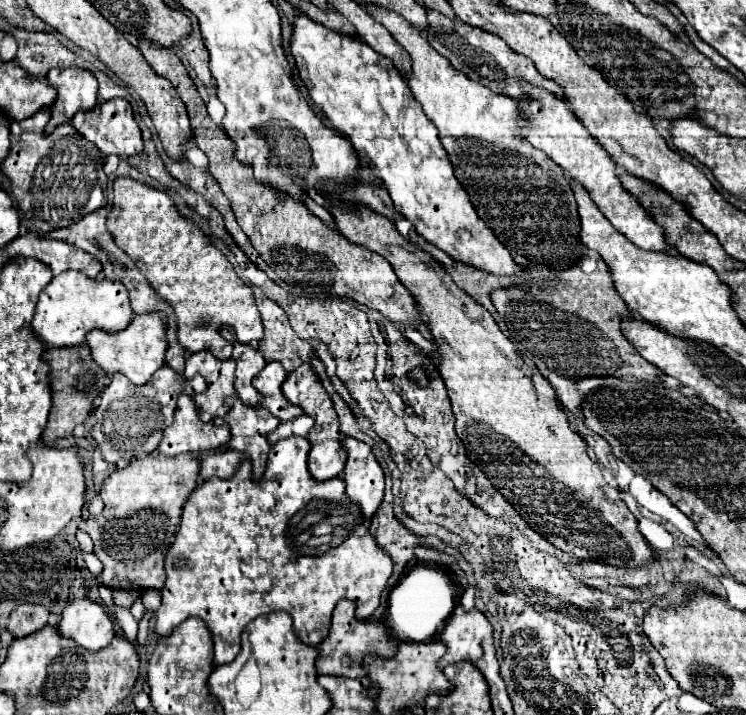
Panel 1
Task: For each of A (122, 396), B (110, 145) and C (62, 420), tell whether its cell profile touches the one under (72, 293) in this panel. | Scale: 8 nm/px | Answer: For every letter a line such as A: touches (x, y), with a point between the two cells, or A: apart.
A: apart
B: apart
C: touches (66, 346)

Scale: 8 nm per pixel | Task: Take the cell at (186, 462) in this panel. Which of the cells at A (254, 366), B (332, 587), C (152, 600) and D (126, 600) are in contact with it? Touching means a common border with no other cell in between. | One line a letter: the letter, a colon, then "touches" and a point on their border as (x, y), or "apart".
A: apart
B: touches (182, 511)
C: touches (151, 588)
D: touches (126, 589)

